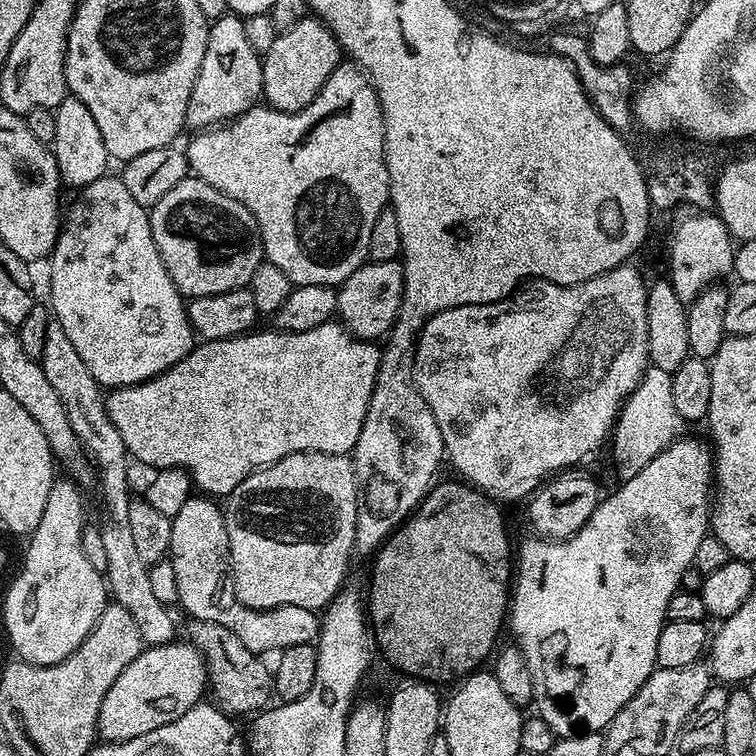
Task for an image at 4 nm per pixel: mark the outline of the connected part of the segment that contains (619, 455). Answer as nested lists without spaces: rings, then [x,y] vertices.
[[[649,366],[636,387],[624,401],[620,415],[616,417],[614,431],[610,436],[612,460],[616,463],[616,472],[621,481],[634,478],[642,466],[654,462],[677,439],[676,431],[682,427],[678,410],[674,410],[672,393],[672,373]]]

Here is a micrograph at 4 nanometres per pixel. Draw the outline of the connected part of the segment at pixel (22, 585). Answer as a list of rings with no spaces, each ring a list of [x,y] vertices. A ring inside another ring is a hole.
[[[53,479],[50,495],[46,497],[46,510],[42,510],[42,518],[38,518],[38,526],[30,534],[32,541],[24,552],[24,565],[4,596],[4,628],[8,631],[8,640],[20,655],[17,657],[29,664],[57,664],[74,654],[94,630],[104,605],[110,600],[105,577],[82,554],[82,530],[86,527],[82,489],[75,480],[63,479]]]

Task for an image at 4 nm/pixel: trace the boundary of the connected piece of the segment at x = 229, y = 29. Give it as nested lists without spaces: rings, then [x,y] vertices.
[[[229,14],[211,21],[206,54],[202,58],[198,78],[194,78],[194,90],[190,90],[185,125],[192,130],[203,130],[235,120],[261,99],[263,90],[262,56],[254,50],[254,46],[250,46],[250,42],[246,42],[243,19]]]

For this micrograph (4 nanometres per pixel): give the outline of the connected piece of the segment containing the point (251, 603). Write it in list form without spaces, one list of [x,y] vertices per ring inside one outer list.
[[[295,452],[266,468],[251,472],[223,501],[224,525],[228,535],[228,562],[231,567],[234,594],[248,608],[269,609],[282,606],[300,606],[313,610],[323,610],[334,599],[337,592],[345,587],[344,575],[348,563],[354,560],[356,546],[356,471],[347,455],[331,456],[325,452]]]

